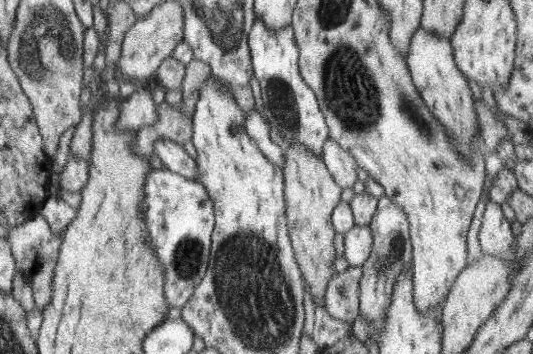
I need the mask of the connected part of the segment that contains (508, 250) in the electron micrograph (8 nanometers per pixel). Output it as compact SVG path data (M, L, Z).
M487 201L478 233L483 255L501 257L505 261L515 259L517 246L511 224L504 216L501 204Z

